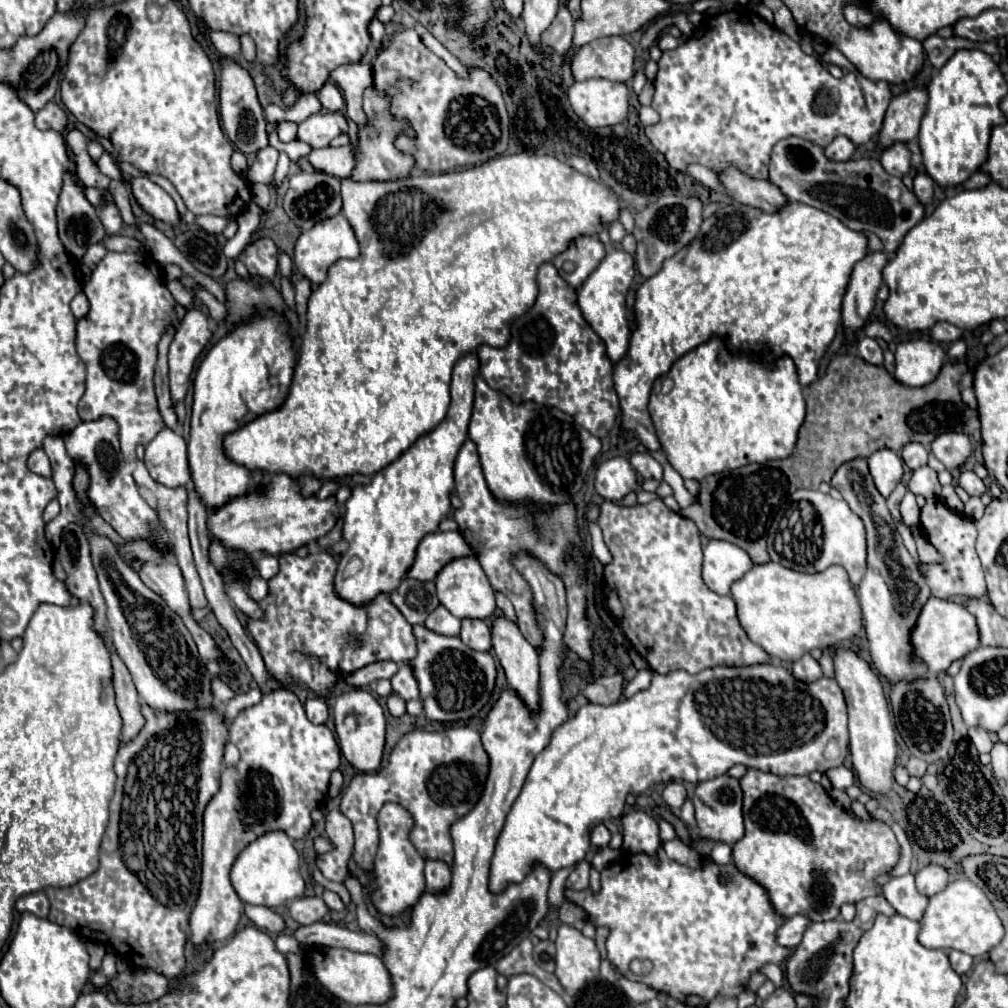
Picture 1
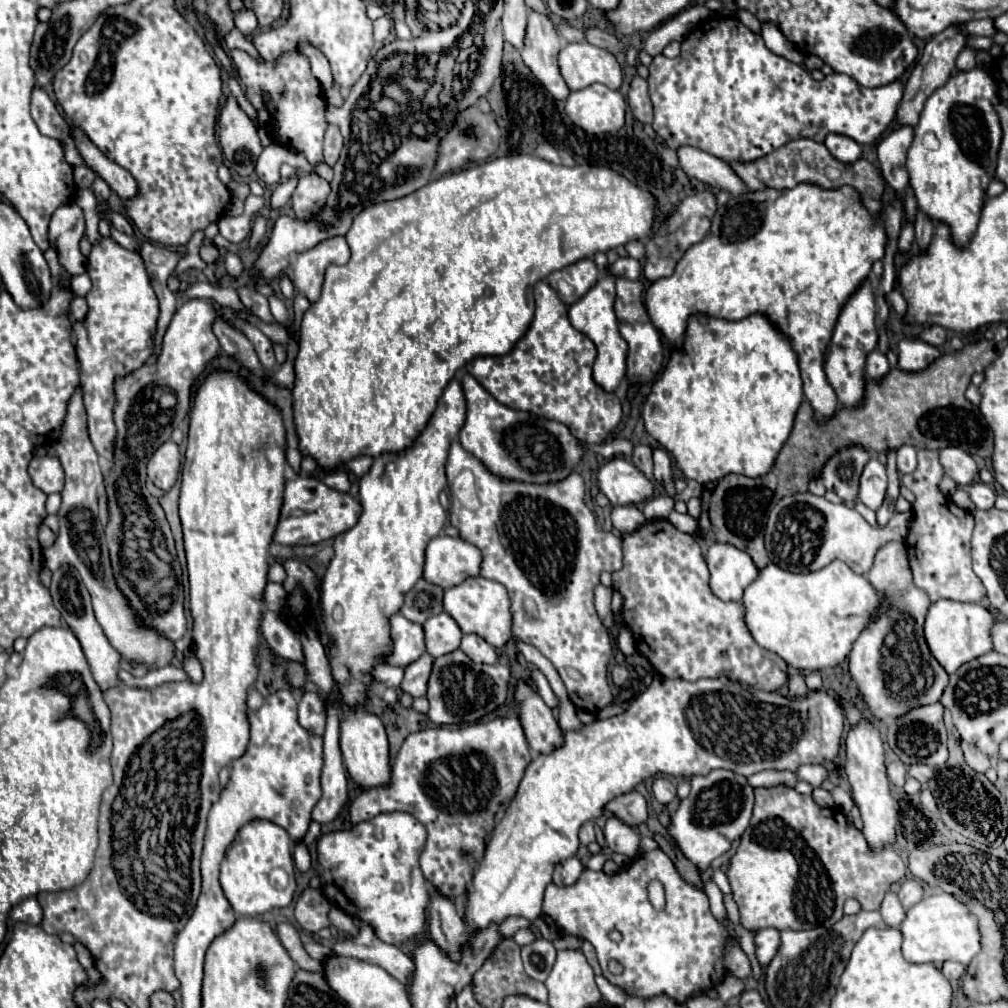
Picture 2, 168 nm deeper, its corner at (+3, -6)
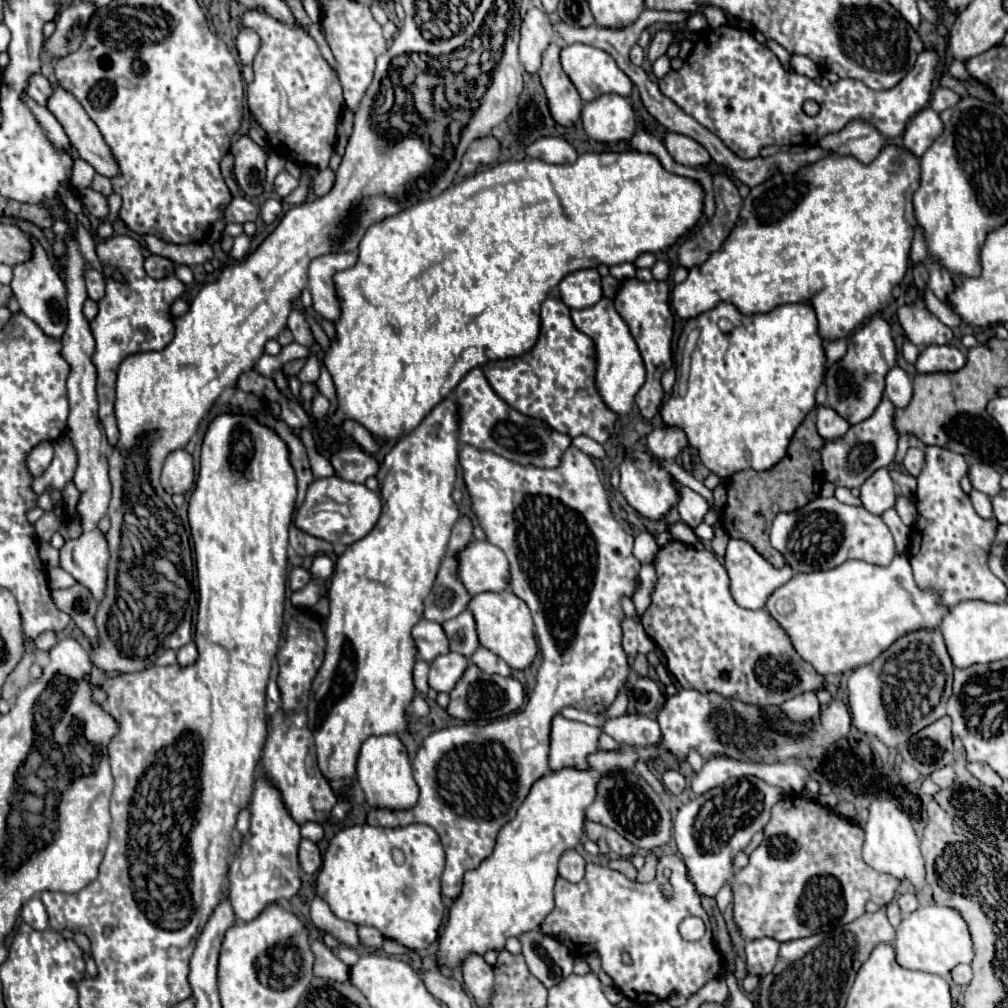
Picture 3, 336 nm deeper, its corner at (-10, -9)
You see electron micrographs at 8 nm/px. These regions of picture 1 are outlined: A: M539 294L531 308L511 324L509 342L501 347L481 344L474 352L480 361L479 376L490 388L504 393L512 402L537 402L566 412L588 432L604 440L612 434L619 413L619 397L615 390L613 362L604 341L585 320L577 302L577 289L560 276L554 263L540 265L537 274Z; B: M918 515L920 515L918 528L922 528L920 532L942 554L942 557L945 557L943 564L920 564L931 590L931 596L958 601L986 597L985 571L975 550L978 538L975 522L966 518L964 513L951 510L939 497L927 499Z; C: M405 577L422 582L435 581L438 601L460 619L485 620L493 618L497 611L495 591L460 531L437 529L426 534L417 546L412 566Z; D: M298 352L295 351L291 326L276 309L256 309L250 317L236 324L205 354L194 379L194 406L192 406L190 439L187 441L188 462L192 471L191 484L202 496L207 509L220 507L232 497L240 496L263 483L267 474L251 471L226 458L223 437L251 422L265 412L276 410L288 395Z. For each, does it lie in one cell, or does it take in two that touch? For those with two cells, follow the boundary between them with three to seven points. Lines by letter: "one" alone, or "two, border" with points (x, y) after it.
A: one
B: one
C: two, border (472, 555), (461, 555), (450, 559), (437, 572), (435, 580)
D: one

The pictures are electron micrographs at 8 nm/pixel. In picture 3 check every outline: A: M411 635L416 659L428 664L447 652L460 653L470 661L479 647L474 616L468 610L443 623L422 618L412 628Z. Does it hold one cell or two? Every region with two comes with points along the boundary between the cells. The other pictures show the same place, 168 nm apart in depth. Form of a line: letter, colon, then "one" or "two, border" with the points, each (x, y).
A: two, border (441, 623), (441, 628), (448, 642), (449, 651)

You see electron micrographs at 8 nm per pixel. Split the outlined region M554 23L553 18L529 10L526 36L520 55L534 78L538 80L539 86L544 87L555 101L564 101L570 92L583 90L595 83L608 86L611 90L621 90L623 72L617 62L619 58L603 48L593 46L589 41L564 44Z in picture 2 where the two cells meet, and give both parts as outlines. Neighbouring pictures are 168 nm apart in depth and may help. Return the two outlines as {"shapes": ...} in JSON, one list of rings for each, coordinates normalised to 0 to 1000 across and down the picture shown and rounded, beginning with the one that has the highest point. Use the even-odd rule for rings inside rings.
{"shapes":[[[[525,10],[522,36],[516,55],[534,79],[535,85],[540,86],[551,100],[560,100],[567,90],[554,68],[554,54],[560,42],[550,23],[549,18]]],[[[584,41],[561,43],[554,54],[554,68],[568,91],[590,82],[616,89],[618,71],[612,60],[611,55]]]]}

